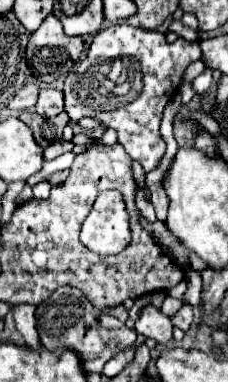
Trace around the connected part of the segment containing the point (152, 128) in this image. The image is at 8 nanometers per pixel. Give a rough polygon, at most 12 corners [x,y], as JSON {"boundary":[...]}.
{"boundary":[[131,25],[93,37],[65,111],[95,117],[149,173],[199,41]]}

